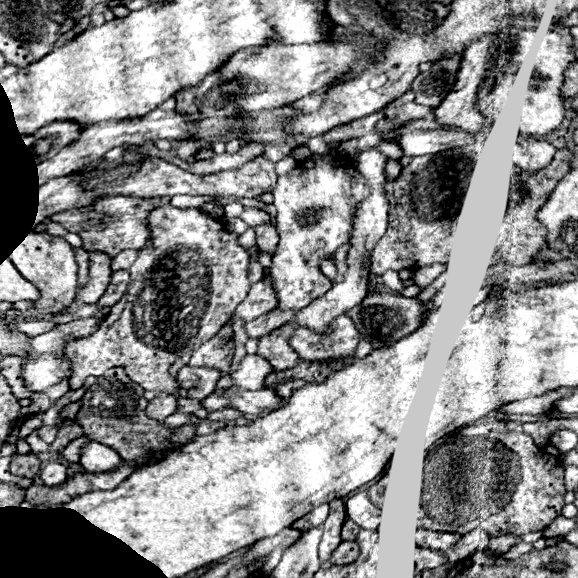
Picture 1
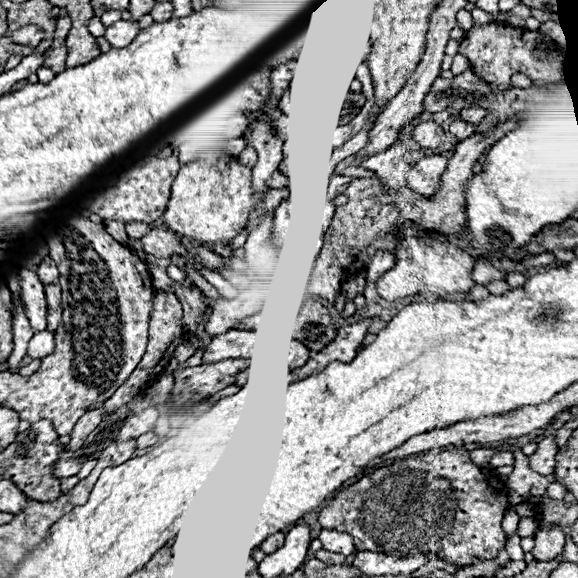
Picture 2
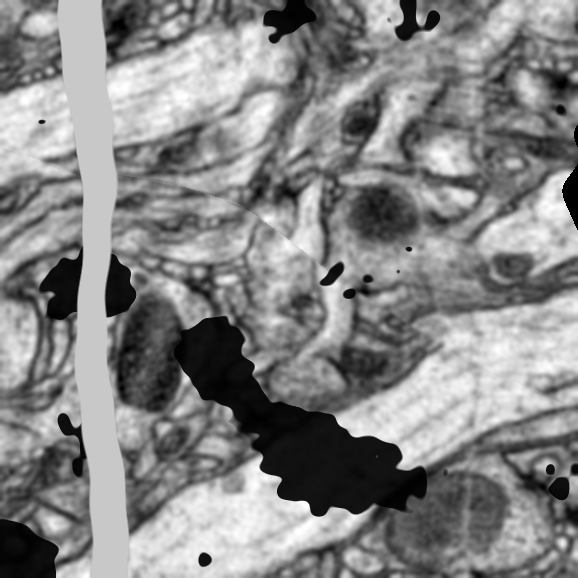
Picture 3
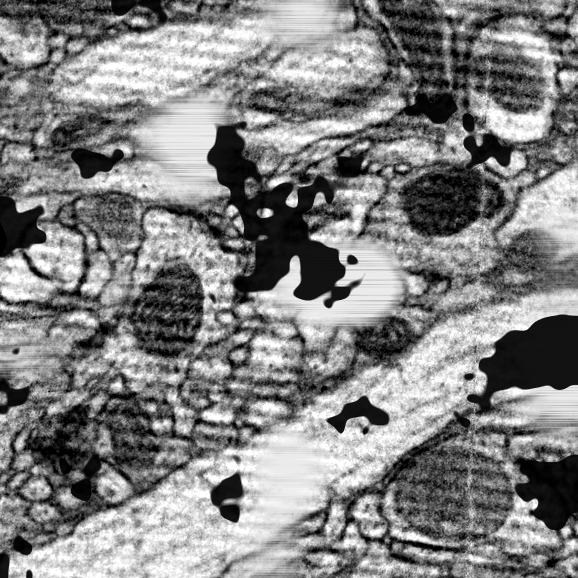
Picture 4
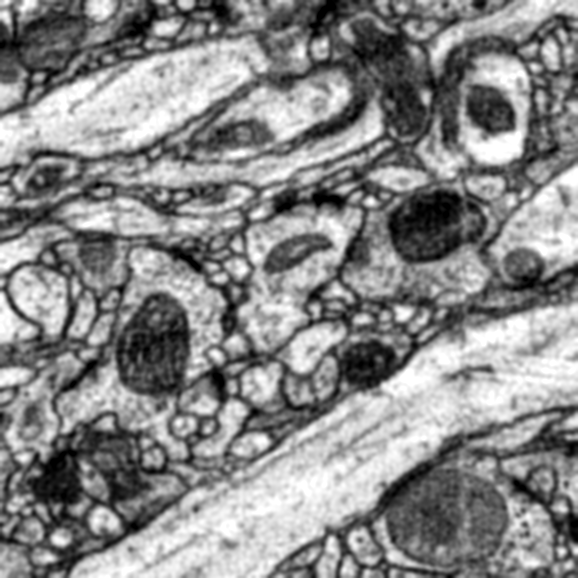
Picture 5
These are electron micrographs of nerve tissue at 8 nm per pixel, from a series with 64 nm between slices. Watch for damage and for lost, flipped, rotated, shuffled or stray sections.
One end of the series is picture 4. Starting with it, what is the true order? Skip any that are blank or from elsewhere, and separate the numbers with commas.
4, 5, 1, 3, 2

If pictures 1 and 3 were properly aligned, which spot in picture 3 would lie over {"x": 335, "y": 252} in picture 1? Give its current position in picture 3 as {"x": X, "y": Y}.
{"x": 312, "y": 297}

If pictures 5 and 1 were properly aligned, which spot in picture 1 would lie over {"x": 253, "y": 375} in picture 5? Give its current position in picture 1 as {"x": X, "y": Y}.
{"x": 270, "y": 335}

